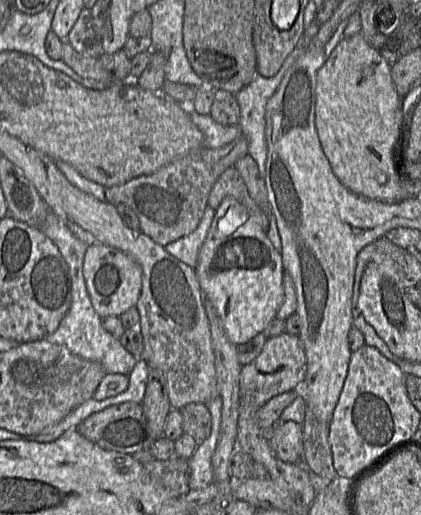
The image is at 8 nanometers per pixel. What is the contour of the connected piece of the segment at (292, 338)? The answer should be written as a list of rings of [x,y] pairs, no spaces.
[[[284,332],[268,338],[256,359],[242,366],[239,380],[241,404],[261,407],[274,396],[288,391],[301,391],[306,371],[306,355],[299,336]]]

